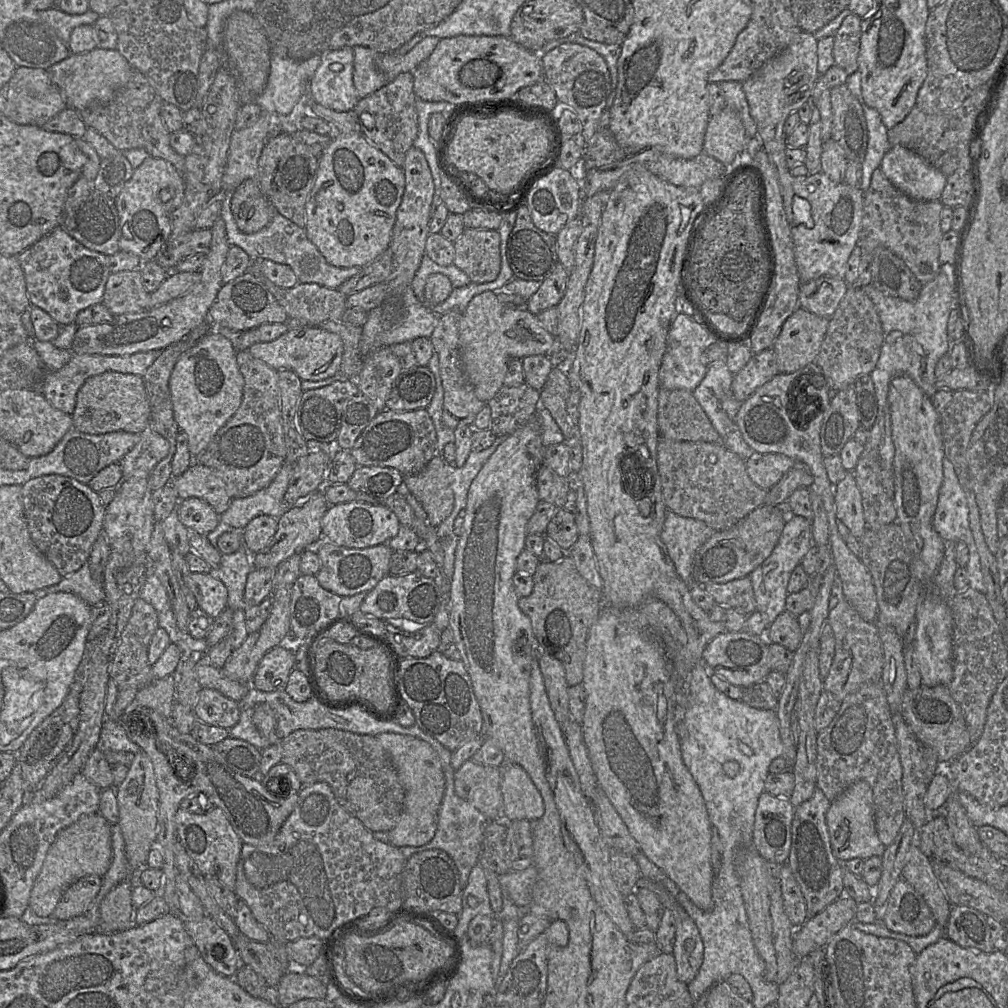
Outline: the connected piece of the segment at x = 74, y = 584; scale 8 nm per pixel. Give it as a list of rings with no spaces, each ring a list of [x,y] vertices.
[[[87,562],[77,571],[64,576],[59,583],[33,593],[38,599],[57,592],[73,593],[90,606],[100,605],[105,601],[103,582],[93,579]]]

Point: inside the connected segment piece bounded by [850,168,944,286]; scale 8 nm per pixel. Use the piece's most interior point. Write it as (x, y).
(909, 228)

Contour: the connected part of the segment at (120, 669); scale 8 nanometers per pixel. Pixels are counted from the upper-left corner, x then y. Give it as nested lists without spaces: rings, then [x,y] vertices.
[[[137,599],[132,607],[129,620],[121,633],[109,668],[109,677],[119,689],[142,688],[156,680],[152,679],[152,666],[148,661],[148,649],[152,636],[158,627],[158,617],[154,607],[143,599]]]

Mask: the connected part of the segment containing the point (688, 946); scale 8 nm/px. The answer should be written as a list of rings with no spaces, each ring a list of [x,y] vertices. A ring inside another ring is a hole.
[[[641,876],[636,888],[649,889],[664,908],[673,911],[676,932],[672,954],[676,961],[678,979],[688,985],[696,977],[704,957],[704,945],[695,922],[662,884]]]

